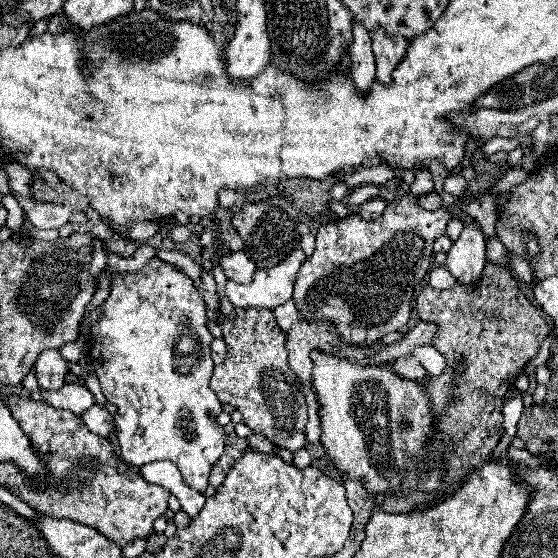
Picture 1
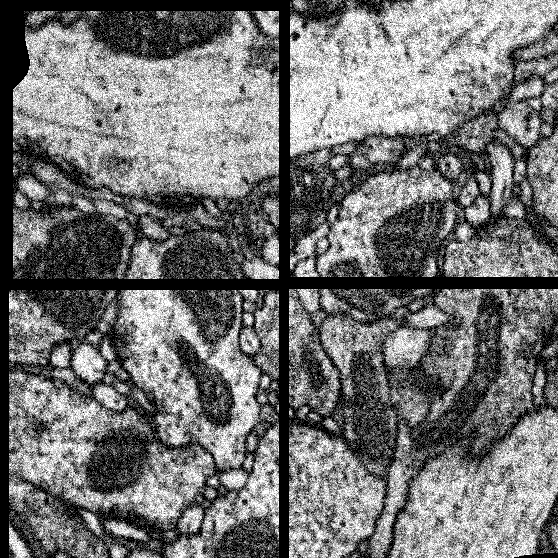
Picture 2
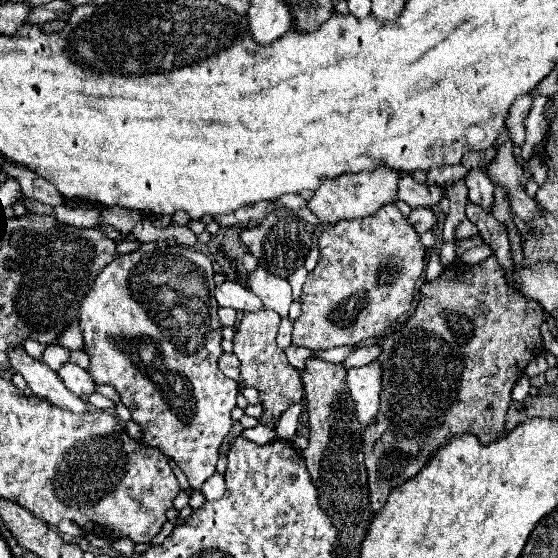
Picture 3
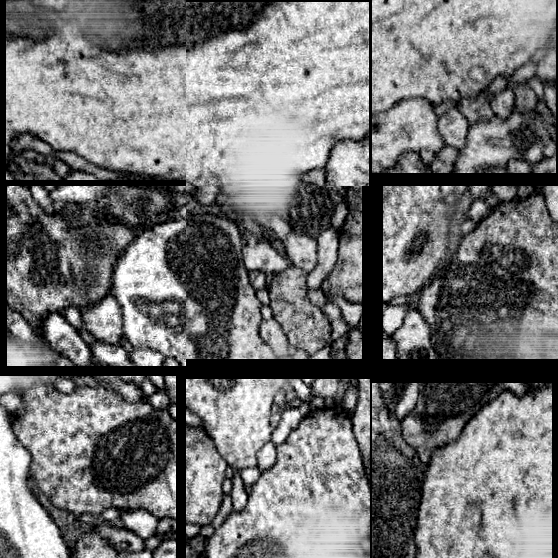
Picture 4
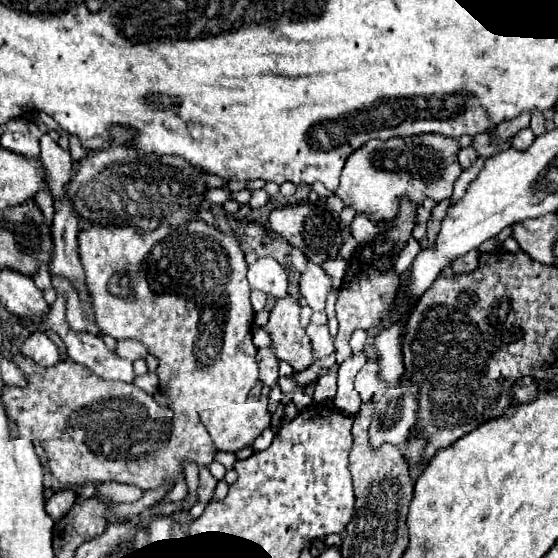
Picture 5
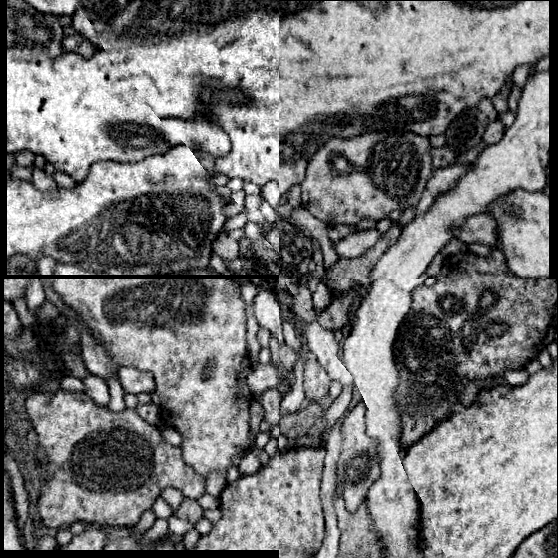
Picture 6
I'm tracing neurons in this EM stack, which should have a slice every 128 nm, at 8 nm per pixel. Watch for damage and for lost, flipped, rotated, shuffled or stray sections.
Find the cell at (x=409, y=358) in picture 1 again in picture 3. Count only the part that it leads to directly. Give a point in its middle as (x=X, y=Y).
(x=364, y=383)

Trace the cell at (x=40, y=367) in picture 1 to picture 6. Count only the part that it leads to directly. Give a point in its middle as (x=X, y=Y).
(x=134, y=383)

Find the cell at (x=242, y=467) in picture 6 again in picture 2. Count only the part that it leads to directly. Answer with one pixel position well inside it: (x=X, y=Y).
(x=233, y=479)

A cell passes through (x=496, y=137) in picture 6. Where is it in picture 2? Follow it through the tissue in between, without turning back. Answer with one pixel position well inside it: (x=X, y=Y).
(x=501, y=159)

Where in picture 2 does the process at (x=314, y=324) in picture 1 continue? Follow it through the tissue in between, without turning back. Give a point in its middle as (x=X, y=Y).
(x=356, y=350)

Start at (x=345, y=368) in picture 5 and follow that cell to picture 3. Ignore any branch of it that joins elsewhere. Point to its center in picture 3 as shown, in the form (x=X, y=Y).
(x=364, y=355)

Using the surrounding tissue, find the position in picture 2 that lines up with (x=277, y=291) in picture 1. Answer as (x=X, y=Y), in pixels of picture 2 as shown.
(x=303, y=255)

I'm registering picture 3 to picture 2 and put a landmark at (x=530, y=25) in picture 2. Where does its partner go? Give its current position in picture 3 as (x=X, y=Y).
(x=516, y=73)

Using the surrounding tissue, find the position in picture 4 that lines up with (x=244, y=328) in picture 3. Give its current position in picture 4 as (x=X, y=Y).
(x=271, y=286)

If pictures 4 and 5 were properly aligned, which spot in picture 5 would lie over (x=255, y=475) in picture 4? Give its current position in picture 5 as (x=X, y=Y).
(x=240, y=463)

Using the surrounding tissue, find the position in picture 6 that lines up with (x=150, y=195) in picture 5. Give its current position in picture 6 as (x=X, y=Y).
(x=148, y=232)

